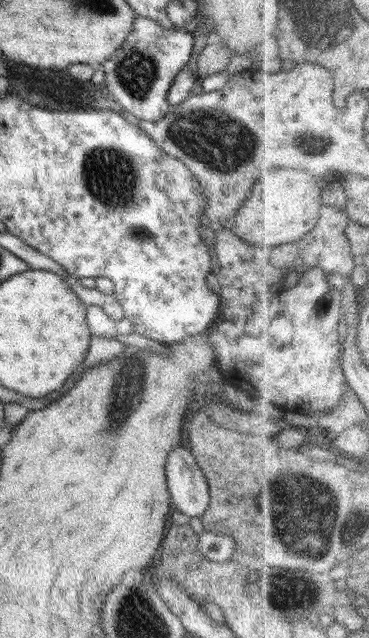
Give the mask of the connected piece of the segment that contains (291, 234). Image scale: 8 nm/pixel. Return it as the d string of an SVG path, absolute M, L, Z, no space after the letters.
M277 169L273 177L259 177L251 197L232 218L233 233L257 247L275 247L300 242L320 223L324 189L319 179L305 169Z

